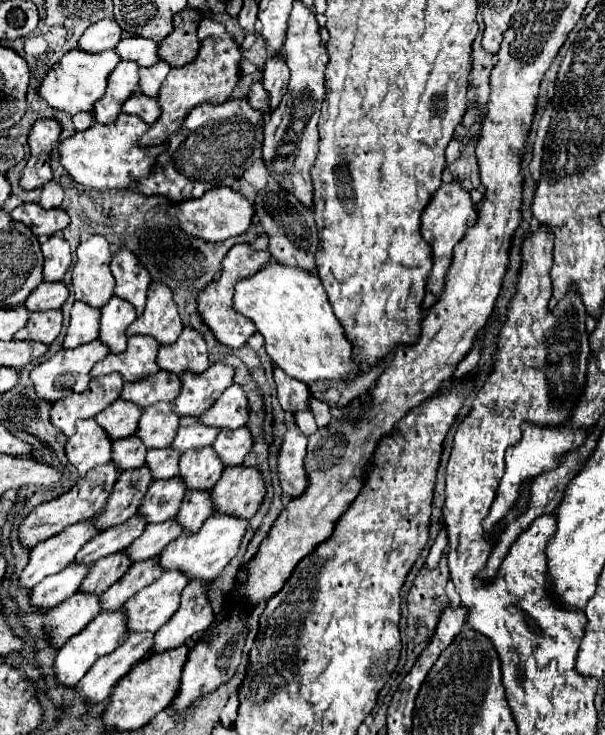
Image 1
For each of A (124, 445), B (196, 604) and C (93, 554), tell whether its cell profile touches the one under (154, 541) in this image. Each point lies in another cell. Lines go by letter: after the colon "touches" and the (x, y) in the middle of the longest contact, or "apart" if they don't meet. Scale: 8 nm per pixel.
A: apart
B: apart
C: touches (135, 539)

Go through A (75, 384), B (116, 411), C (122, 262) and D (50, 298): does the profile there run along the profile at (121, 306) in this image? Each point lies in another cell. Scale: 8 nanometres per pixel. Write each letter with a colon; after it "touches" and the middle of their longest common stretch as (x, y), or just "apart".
A: touches (104, 344)
B: apart
C: touches (127, 302)
D: apart

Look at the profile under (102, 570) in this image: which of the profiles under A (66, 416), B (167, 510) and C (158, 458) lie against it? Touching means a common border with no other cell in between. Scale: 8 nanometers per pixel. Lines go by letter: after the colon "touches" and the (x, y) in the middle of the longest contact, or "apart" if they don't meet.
A: apart
B: apart
C: apart

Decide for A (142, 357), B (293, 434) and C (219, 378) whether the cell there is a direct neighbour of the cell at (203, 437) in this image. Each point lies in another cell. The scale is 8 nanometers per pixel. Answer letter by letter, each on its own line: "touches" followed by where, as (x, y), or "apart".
A: apart
B: apart
C: touches (190, 416)

